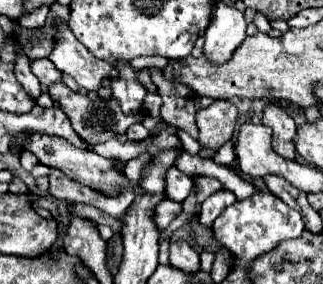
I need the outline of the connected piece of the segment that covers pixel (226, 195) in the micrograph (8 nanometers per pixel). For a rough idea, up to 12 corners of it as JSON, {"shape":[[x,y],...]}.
{"shape":[[226,188],[214,192],[200,204],[204,226],[212,226],[216,214],[236,202]]}

